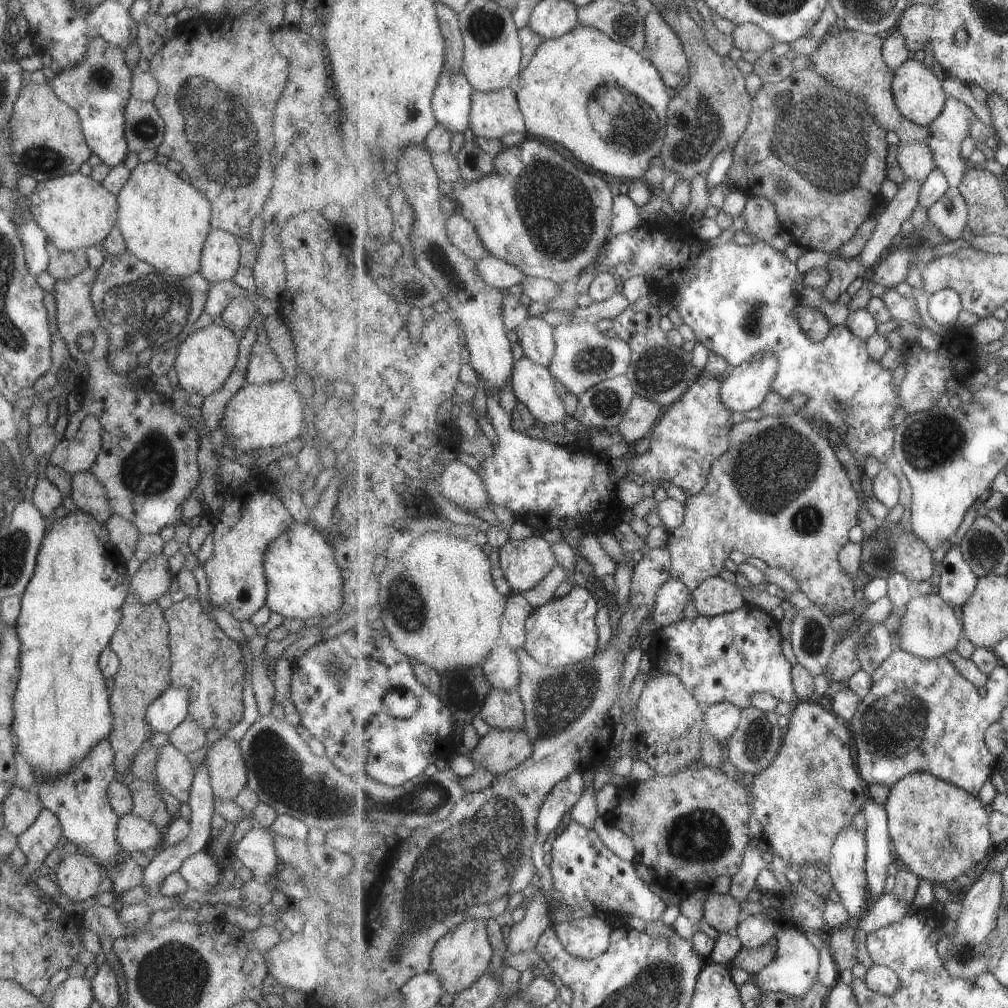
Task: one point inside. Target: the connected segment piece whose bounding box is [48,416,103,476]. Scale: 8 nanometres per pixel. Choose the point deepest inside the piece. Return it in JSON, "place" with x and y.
{"place":[77,454]}

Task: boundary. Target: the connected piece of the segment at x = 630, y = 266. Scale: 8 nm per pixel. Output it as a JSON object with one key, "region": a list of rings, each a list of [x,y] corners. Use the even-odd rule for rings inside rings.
{"region":[[[685,215],[671,218],[664,223],[649,222],[633,232],[617,234],[615,238],[611,238],[605,244],[601,258],[595,262],[595,270],[597,274],[611,272],[621,281],[629,280],[633,275],[645,276],[666,295],[679,298],[676,310],[694,331],[696,341],[703,342],[710,352],[721,355],[728,363],[729,369],[749,362],[757,356],[763,356],[771,350],[779,360],[779,370],[771,384],[771,391],[775,390],[783,398],[787,398],[787,412],[797,412],[803,417],[808,414],[811,415],[809,418],[815,418],[817,422],[829,426],[822,430],[821,434],[829,436],[829,432],[836,432],[853,453],[861,469],[865,468],[865,462],[871,456],[882,466],[886,466],[887,460],[894,456],[896,427],[893,414],[901,404],[901,387],[893,382],[893,370],[885,368],[879,360],[871,356],[867,340],[855,336],[846,322],[831,328],[829,336],[823,342],[817,342],[807,336],[807,332],[801,328],[799,318],[795,316],[795,308],[800,304],[799,293],[795,294],[793,290],[793,284],[801,277],[797,264],[787,260],[785,254],[780,251],[775,251],[768,242],[757,241],[742,246],[731,241],[724,241],[715,246],[707,244],[697,238],[693,223],[687,220]],[[797,392],[804,394],[808,399],[801,410],[795,410],[791,406],[791,398]]]}

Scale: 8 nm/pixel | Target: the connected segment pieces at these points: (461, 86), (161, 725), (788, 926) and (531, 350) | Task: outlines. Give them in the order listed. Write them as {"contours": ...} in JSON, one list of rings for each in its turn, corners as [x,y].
{"contours":[[[[445,70],[441,74],[432,100],[433,110],[438,122],[449,128],[453,134],[463,133],[470,128],[474,89],[463,70]]],[[[168,687],[145,710],[145,722],[152,734],[169,733],[187,718],[189,692],[185,688]]],[[[789,922],[780,925],[776,937],[778,938],[778,955],[761,972],[752,975],[752,982],[762,991],[787,992],[791,996],[803,996],[807,990],[813,988],[819,974],[819,950],[809,942],[803,930]]],[[[531,316],[516,332],[525,356],[551,368],[557,346],[552,321],[546,316]]]]}

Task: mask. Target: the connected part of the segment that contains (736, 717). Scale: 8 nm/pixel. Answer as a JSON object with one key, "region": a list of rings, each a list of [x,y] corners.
{"region":[[[717,702],[705,707],[704,713],[705,726],[717,742],[725,745],[741,722],[742,709],[731,702]]]}

